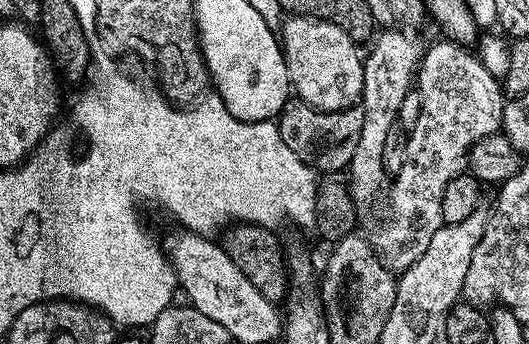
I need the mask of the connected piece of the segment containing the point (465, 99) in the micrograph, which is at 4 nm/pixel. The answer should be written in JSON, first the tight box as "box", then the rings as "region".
{"box":[349,42,505,273],"region":[[[443,42],[428,46],[417,68],[420,115],[406,136],[403,164],[407,171],[394,176],[399,183],[395,195],[379,199],[379,191],[363,191],[363,154],[355,151],[351,158],[349,182],[358,226],[392,273],[408,271],[429,249],[433,233],[444,224],[441,197],[445,185],[468,170],[469,148],[503,126],[505,91],[500,80],[485,69],[478,54],[470,55],[470,50],[458,43]]]}

